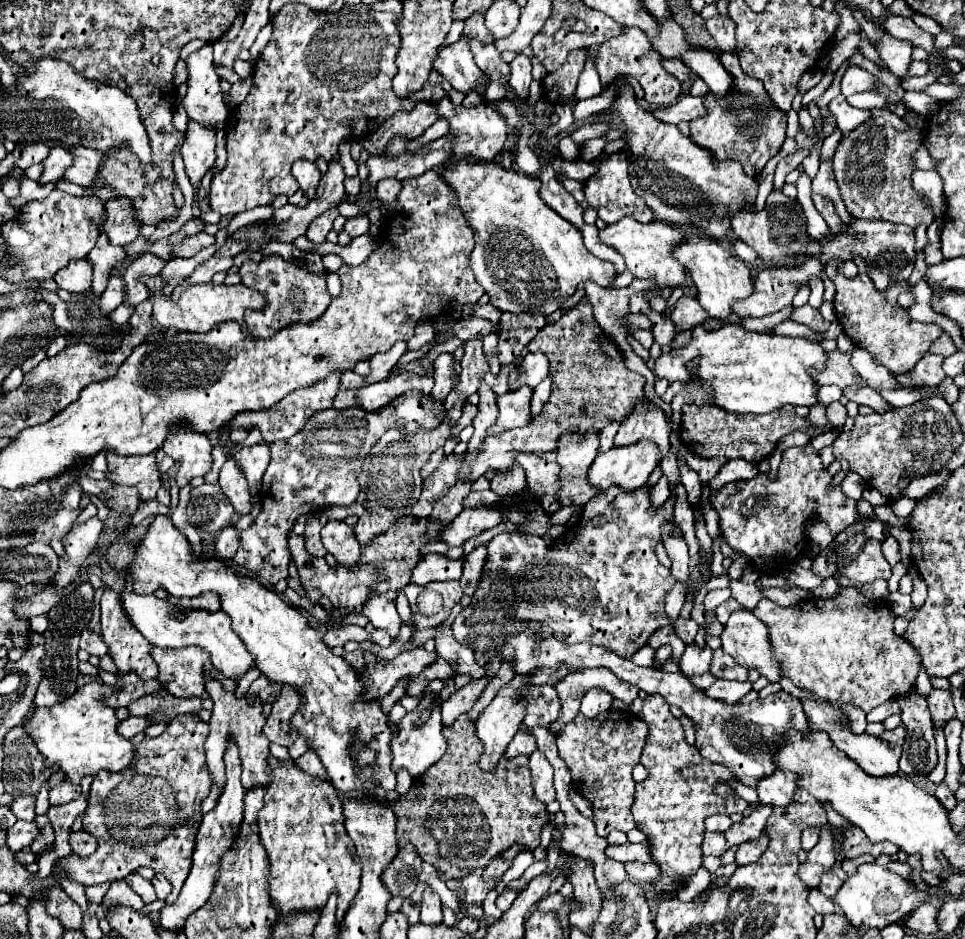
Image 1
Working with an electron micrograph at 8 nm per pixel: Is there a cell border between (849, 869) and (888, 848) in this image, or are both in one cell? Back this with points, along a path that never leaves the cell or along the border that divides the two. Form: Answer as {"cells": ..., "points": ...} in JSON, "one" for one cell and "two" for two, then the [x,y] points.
{"cells":"two","points":[[843,859],[855,859],[864,854],[872,855],[872,857],[875,858]]}

